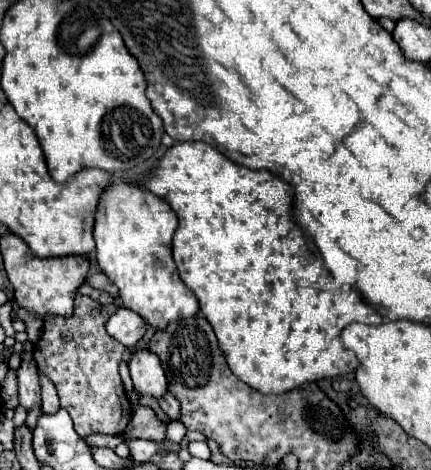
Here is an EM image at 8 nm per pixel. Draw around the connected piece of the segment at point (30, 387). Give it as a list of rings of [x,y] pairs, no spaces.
[[[32,352],[22,354],[22,364],[18,368],[18,394],[20,404],[30,410],[32,406],[40,404],[40,380],[38,380],[38,368],[32,358]]]

